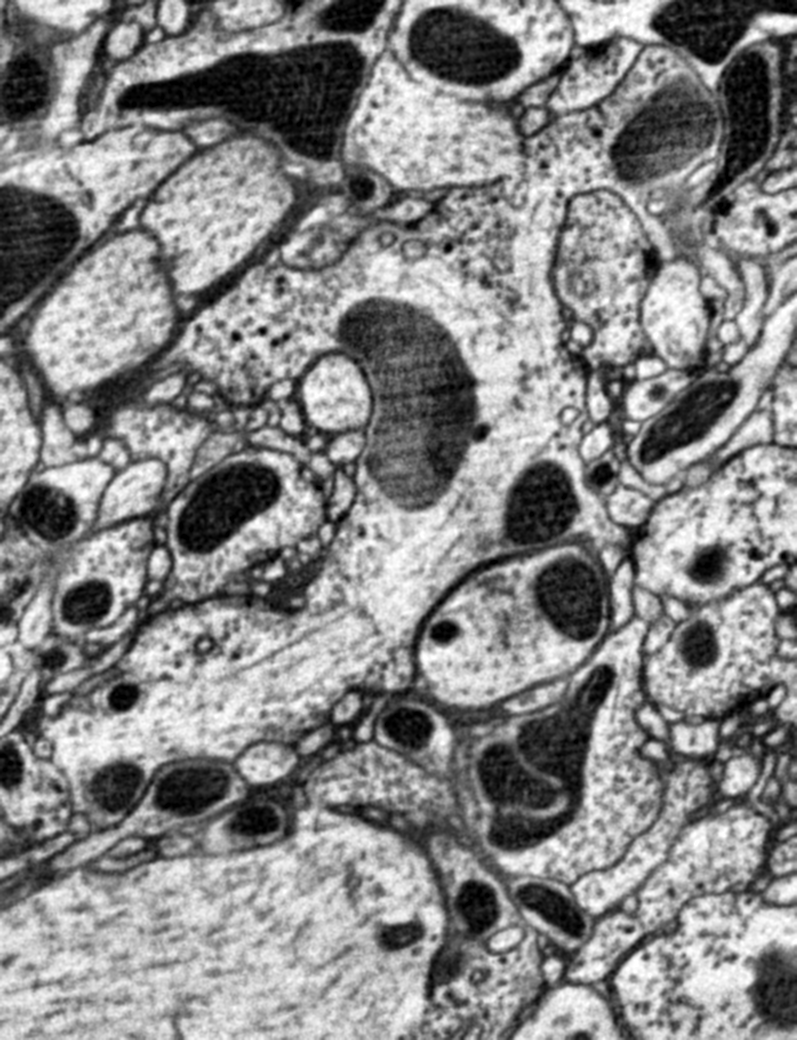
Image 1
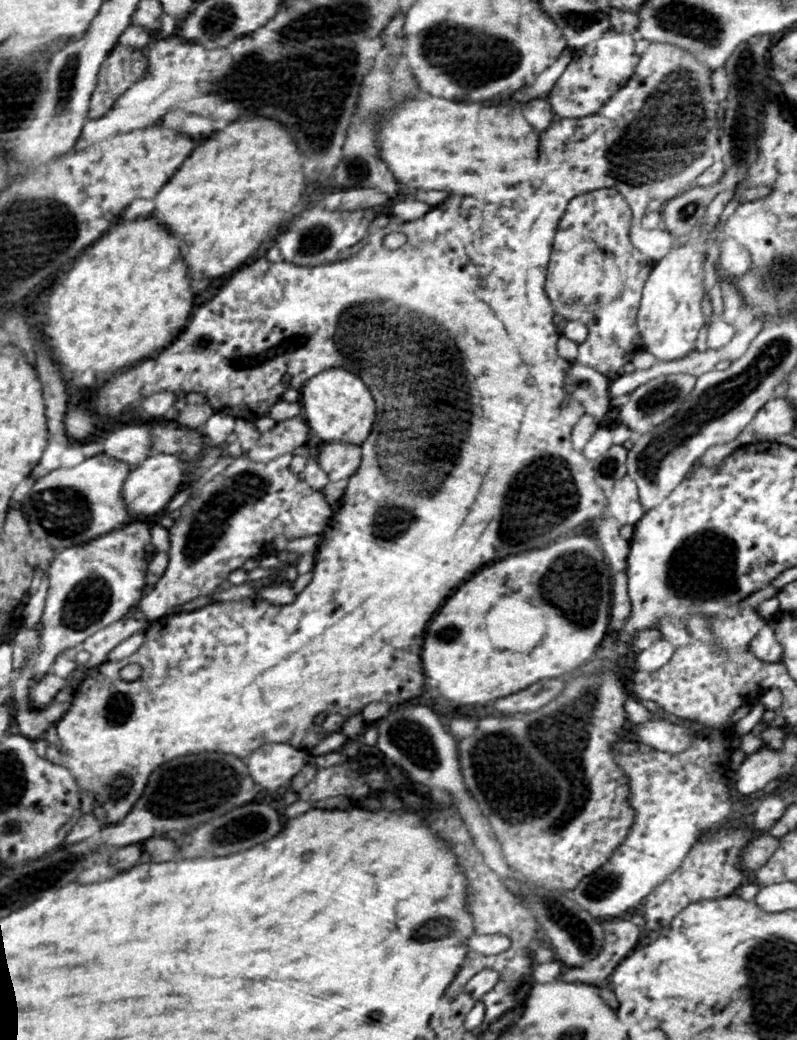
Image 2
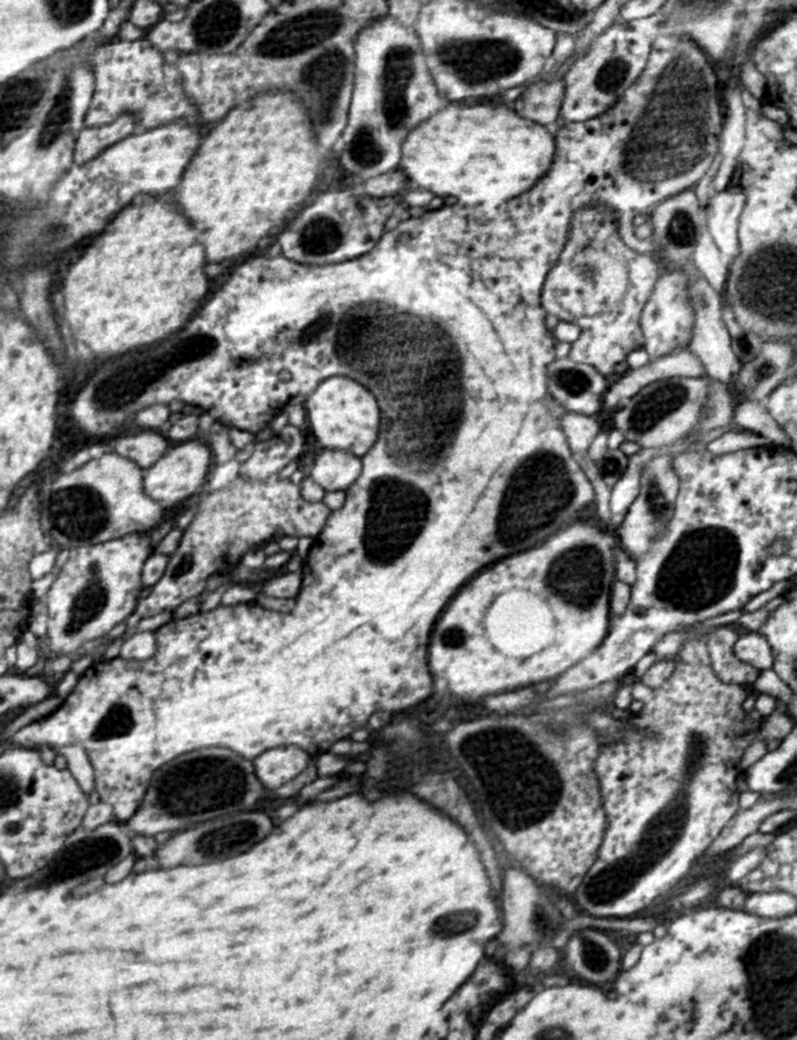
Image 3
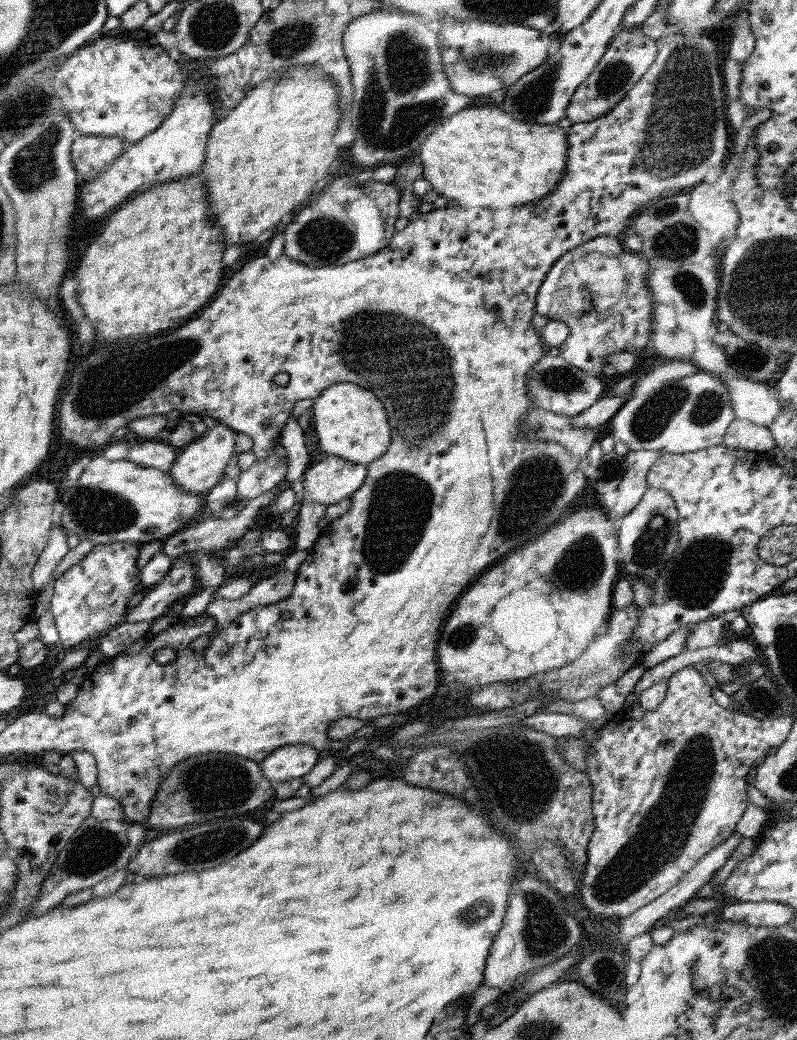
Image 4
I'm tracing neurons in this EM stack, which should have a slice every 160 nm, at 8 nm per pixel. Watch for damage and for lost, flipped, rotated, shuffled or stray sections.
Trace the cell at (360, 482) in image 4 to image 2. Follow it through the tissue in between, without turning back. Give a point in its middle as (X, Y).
(339, 461)

